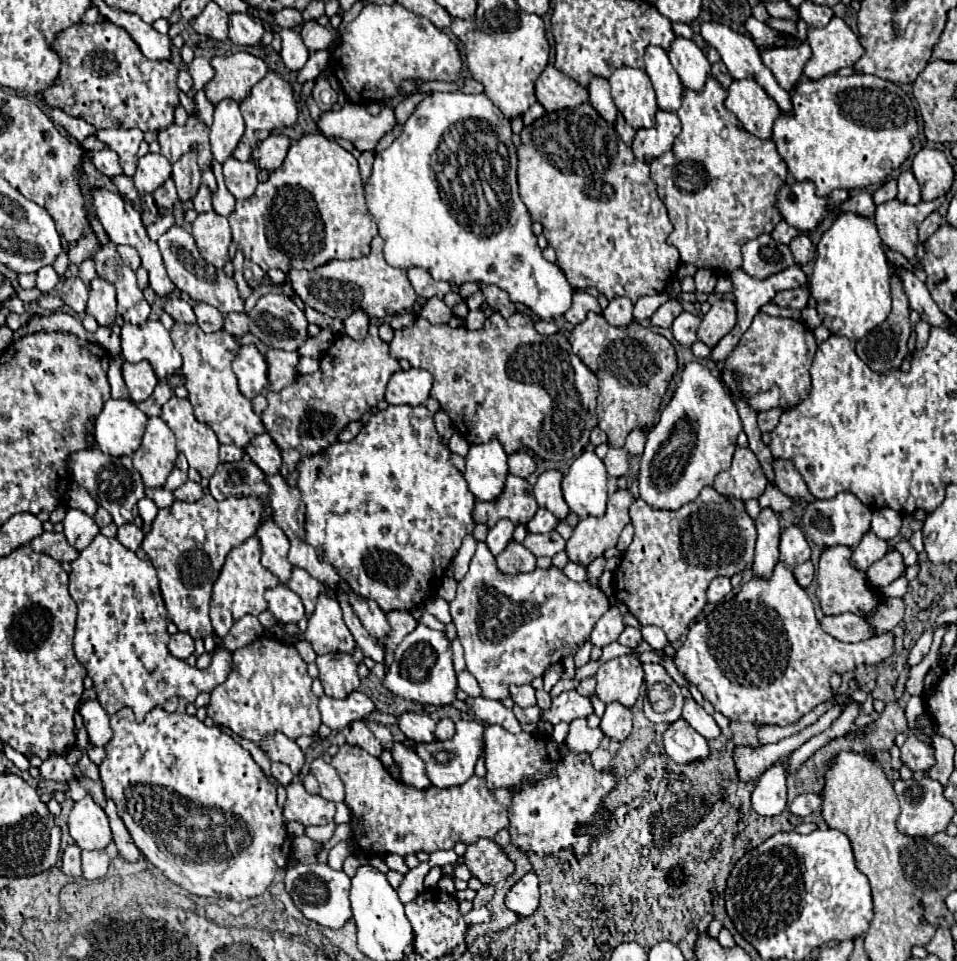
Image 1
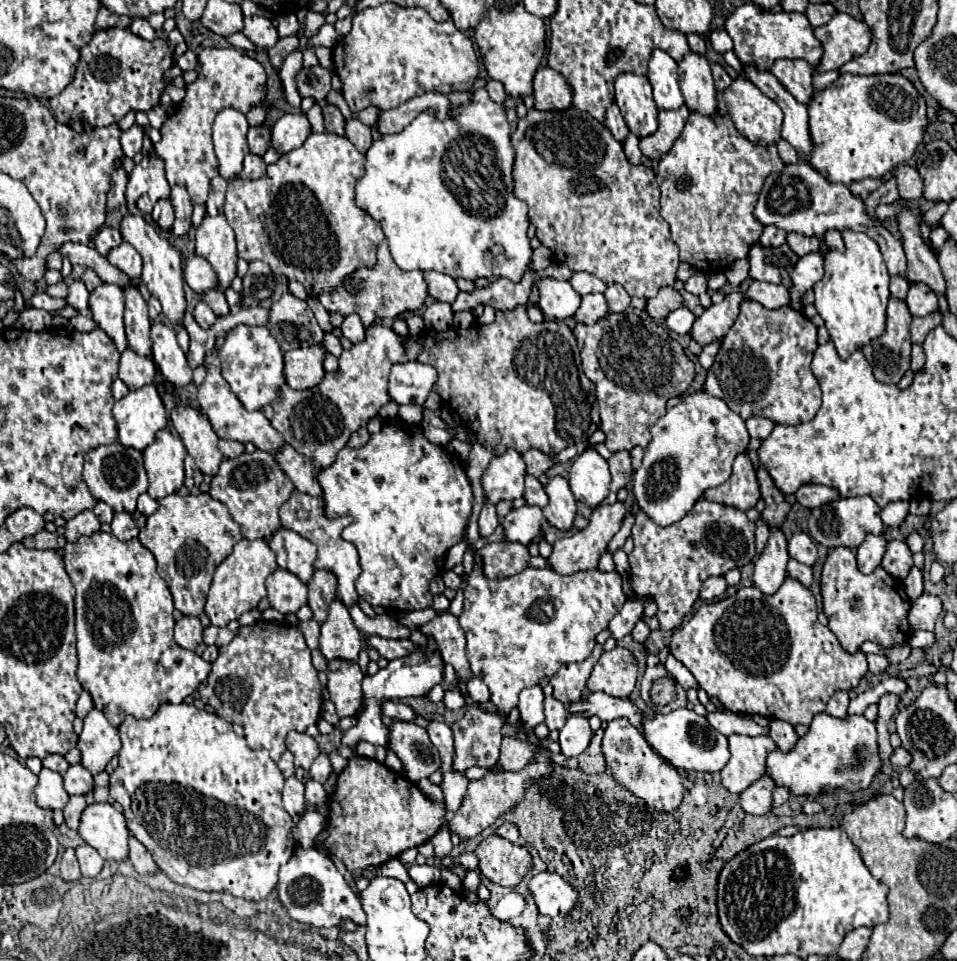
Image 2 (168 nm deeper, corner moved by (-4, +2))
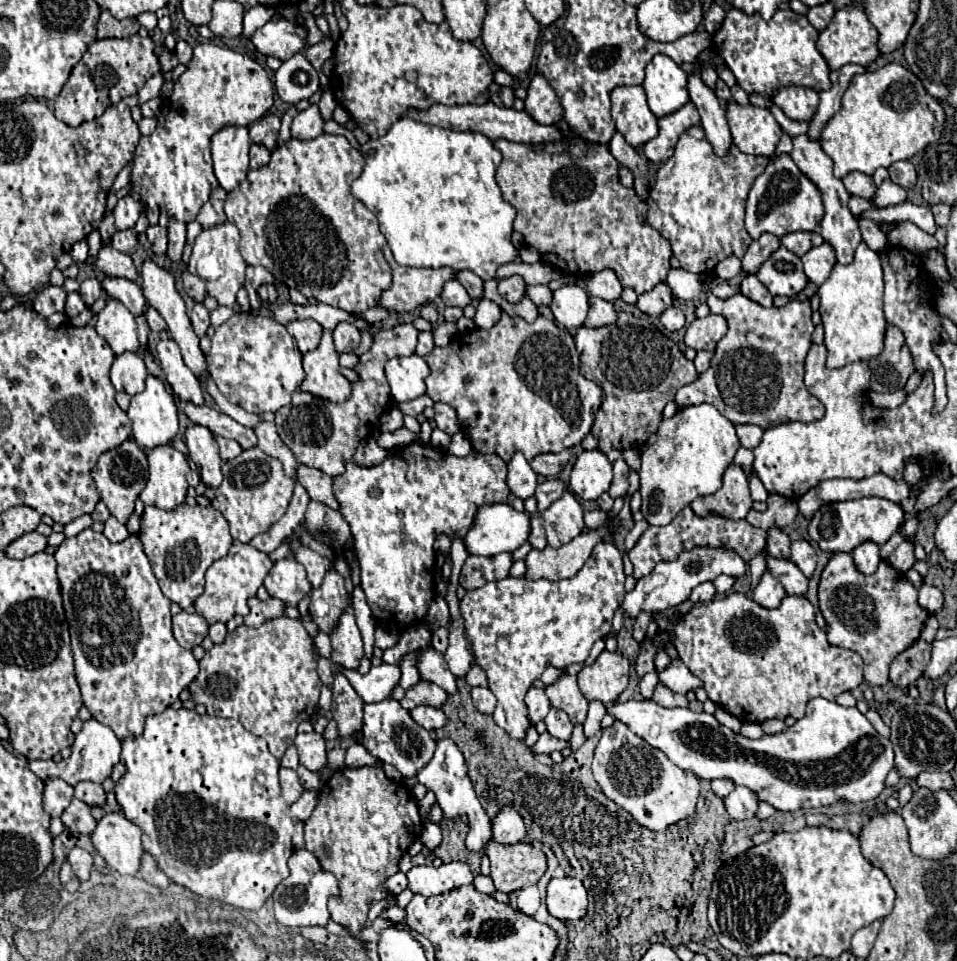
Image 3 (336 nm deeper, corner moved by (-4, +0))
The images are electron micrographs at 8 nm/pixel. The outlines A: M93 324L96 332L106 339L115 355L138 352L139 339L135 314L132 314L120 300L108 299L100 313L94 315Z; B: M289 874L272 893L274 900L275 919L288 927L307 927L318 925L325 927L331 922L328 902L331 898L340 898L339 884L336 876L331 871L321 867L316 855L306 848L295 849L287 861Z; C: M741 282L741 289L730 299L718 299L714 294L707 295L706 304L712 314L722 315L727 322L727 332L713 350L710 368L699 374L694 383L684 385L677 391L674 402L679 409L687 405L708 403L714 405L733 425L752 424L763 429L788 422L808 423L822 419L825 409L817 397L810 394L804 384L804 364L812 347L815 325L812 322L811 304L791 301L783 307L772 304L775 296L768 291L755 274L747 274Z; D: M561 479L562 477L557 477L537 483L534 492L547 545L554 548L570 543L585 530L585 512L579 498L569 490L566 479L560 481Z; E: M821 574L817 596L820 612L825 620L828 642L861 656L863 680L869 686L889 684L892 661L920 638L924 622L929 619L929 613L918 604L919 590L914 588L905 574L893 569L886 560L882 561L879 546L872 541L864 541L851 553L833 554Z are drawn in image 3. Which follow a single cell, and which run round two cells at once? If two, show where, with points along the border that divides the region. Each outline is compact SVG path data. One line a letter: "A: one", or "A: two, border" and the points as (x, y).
A: one
B: one
C: two, border (740, 290), (743, 294), (763, 306), (772, 306)
D: two, border (568, 490), (554, 501), (541, 514)
E: two, border (851, 553), (855, 566), (865, 574), (874, 572), (881, 560)

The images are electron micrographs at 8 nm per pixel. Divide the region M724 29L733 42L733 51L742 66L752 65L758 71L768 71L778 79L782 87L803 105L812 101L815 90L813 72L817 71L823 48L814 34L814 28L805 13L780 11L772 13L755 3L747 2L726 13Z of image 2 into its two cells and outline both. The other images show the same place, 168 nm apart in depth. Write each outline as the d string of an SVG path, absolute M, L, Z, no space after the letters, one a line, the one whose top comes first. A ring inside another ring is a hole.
M747 2L726 13L724 29L733 42L733 51L742 66L752 65L758 71L768 71L780 59L800 59L808 62L813 72L817 71L823 48L814 34L814 28L805 13L780 11L772 13L755 3Z
M780 59L769 70L798 103L807 106L812 101L815 94L812 87L813 70L808 62L800 59Z

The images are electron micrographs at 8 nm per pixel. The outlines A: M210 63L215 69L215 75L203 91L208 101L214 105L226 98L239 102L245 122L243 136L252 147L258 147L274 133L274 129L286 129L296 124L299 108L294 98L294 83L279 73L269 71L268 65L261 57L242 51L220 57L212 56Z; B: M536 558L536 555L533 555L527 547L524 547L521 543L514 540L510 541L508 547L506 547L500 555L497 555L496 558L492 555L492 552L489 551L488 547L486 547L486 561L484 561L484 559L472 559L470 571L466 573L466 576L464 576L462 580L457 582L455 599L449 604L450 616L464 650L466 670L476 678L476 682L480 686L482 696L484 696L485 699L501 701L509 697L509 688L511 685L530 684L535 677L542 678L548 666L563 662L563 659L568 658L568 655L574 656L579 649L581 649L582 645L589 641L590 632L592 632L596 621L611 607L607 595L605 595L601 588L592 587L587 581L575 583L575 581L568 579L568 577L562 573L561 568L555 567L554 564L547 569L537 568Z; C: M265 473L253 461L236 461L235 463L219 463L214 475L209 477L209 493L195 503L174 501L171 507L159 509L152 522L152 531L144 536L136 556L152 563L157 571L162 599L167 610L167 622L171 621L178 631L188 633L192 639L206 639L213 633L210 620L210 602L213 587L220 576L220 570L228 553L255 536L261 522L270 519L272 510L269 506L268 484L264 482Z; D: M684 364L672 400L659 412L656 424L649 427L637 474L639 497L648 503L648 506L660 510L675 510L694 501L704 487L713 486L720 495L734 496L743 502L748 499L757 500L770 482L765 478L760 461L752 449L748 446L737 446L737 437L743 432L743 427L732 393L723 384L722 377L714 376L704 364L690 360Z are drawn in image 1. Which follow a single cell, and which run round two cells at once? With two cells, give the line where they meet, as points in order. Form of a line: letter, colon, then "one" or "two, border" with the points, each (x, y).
A: two, border (268, 70), (254, 86), (239, 102)
B: two, border (496, 558), (496, 565), (504, 573), (528, 572), (537, 568)
C: two, border (209, 493), (217, 500), (223, 500), (238, 494), (254, 494), (263, 503), (262, 521)
D: two, border (737, 446), (729, 466), (714, 478), (713, 485)

